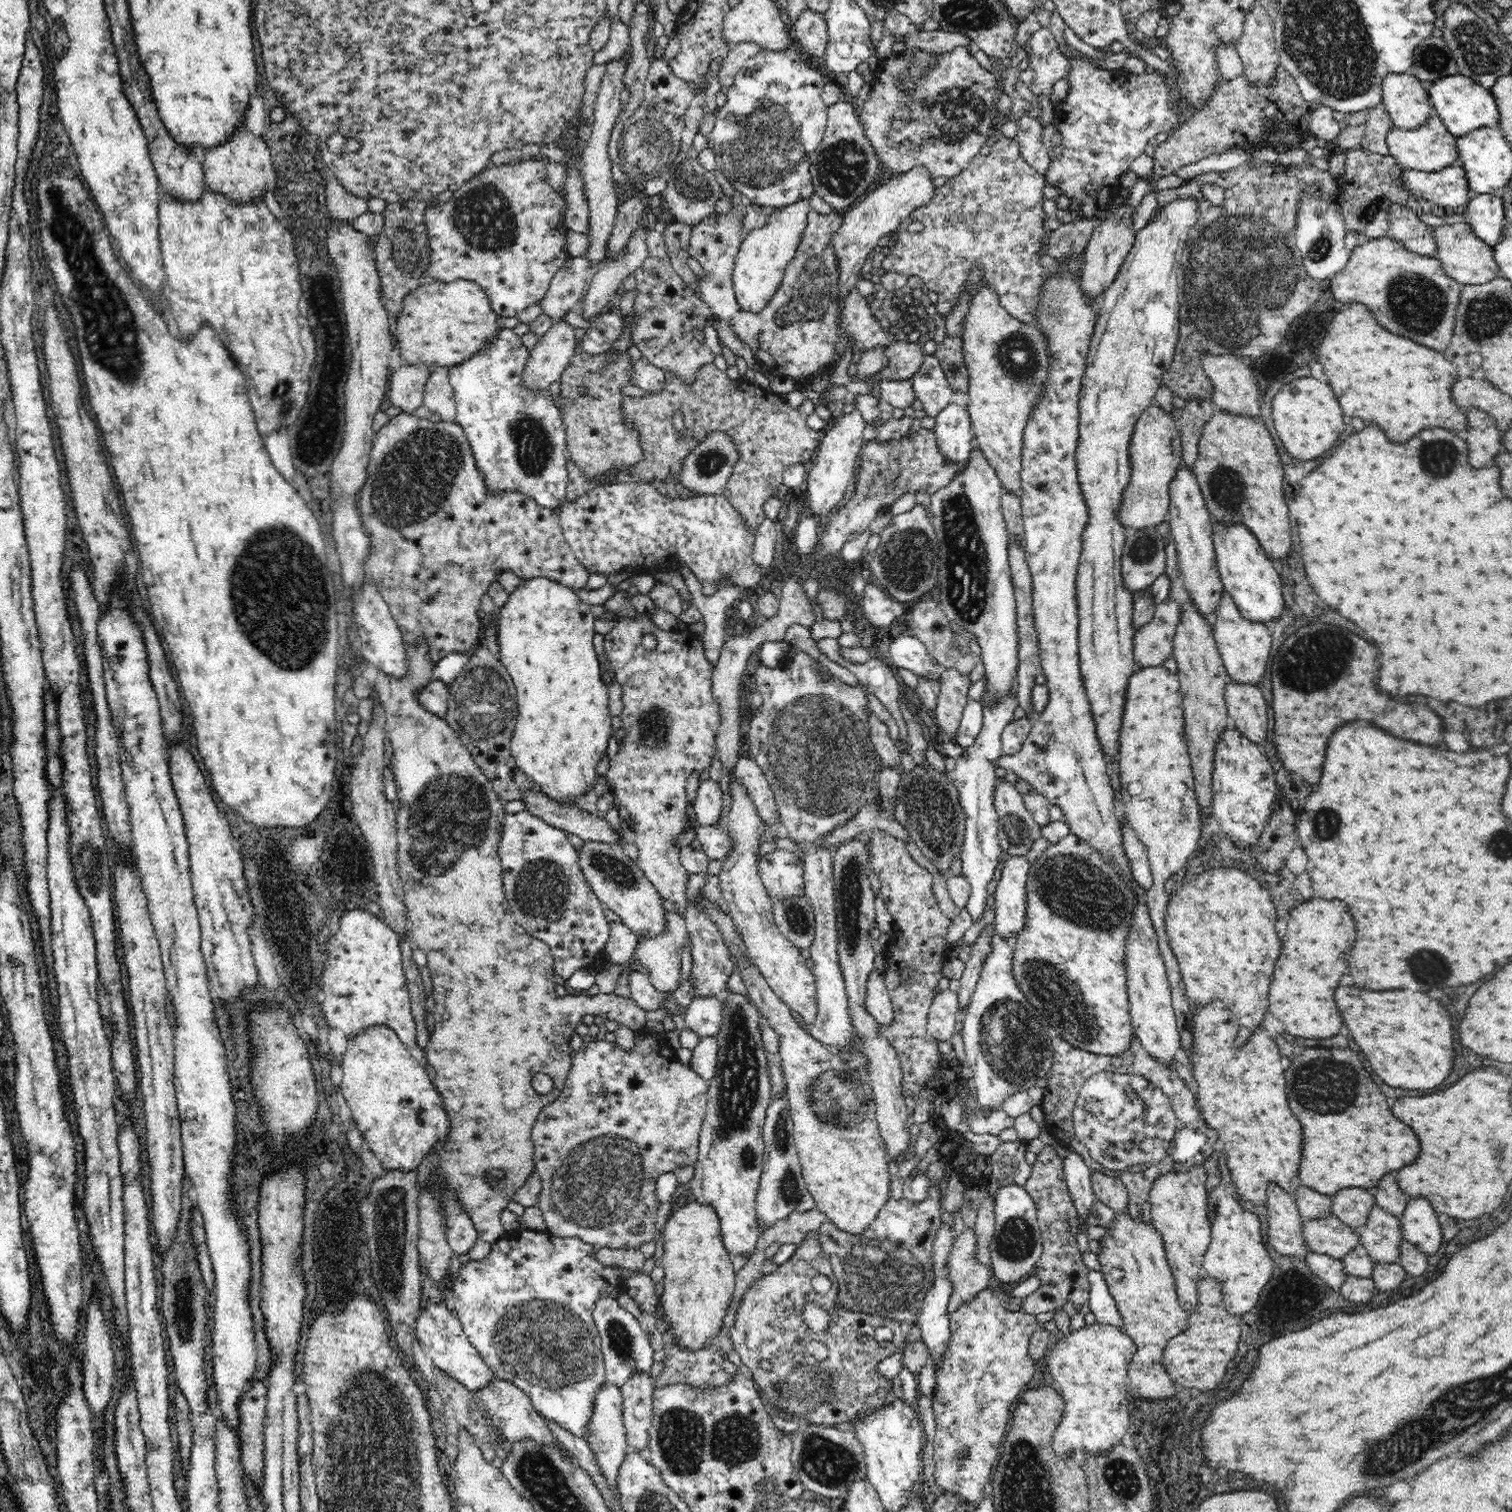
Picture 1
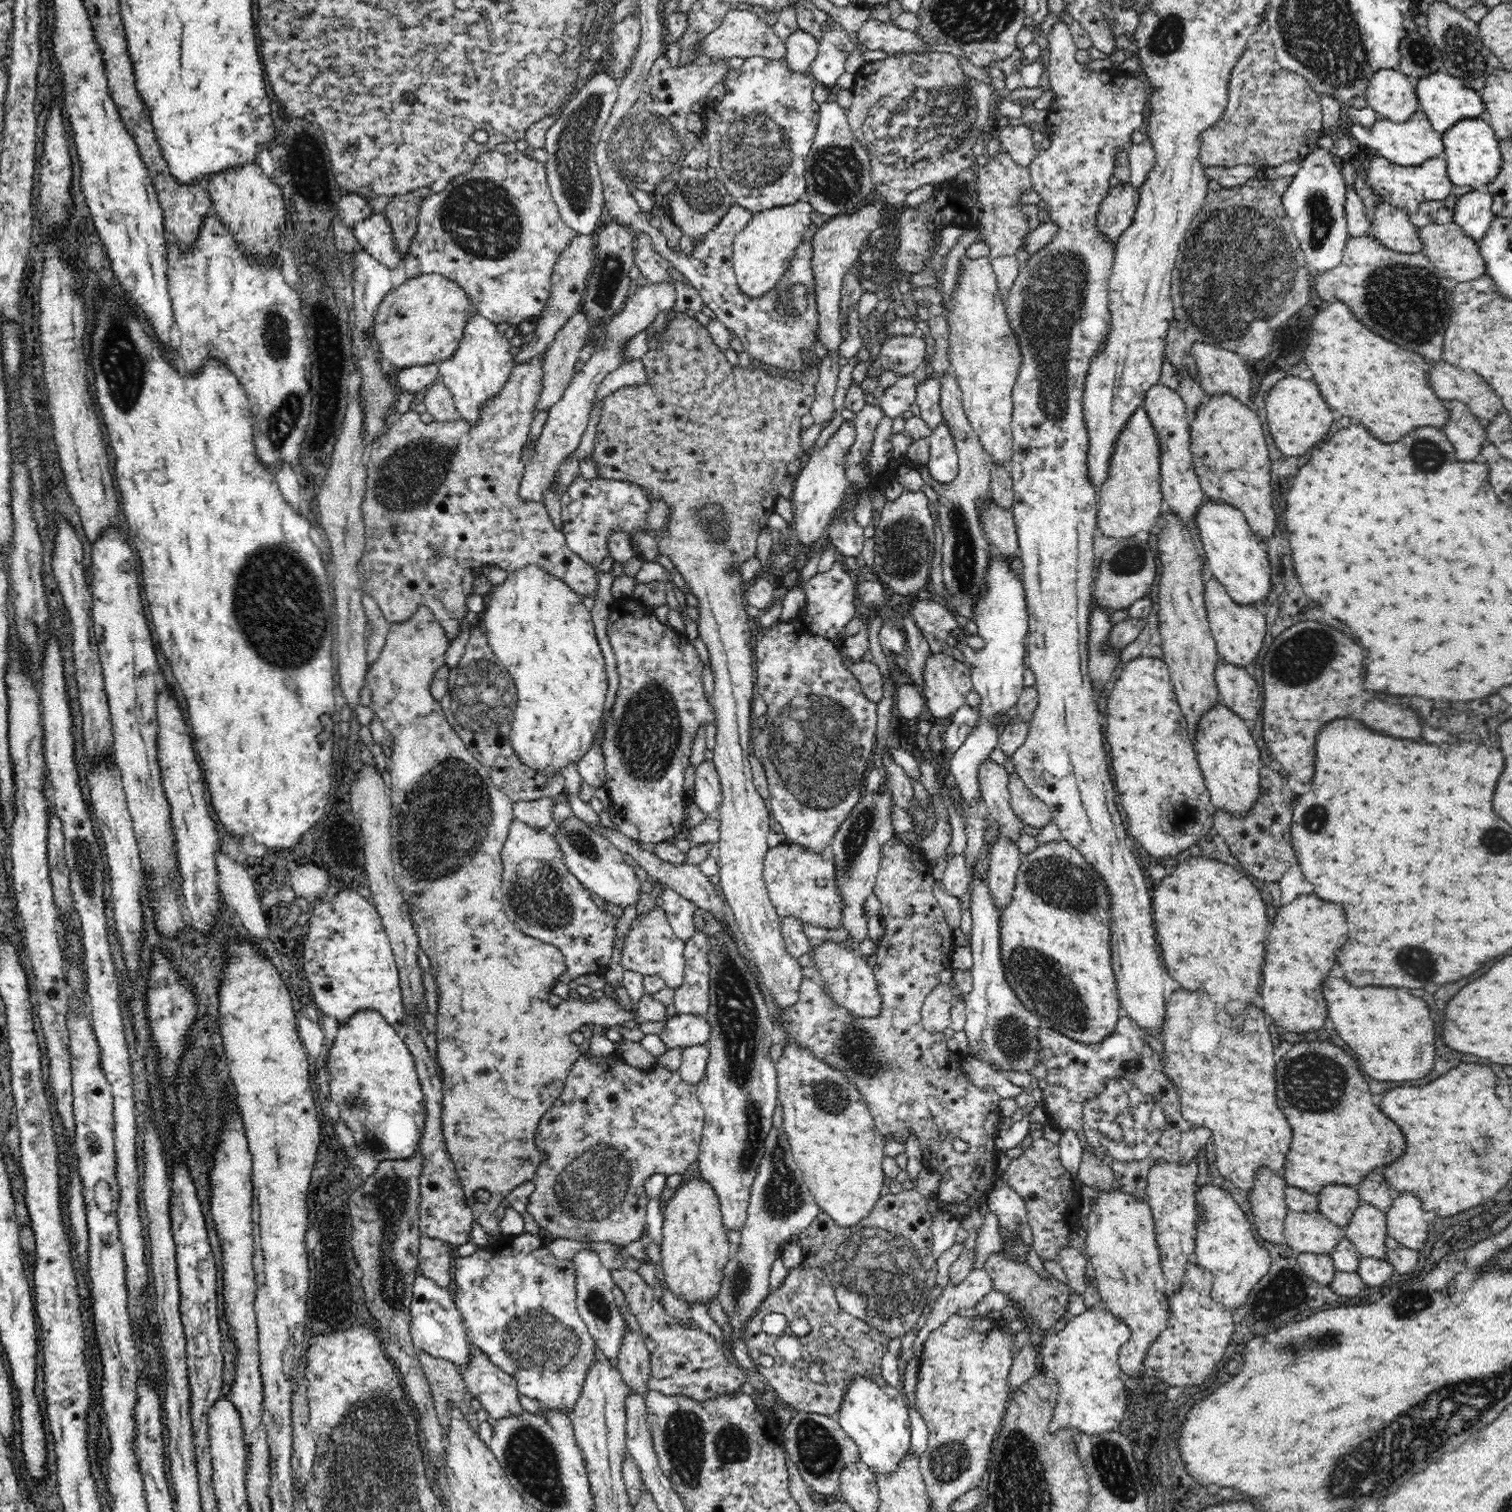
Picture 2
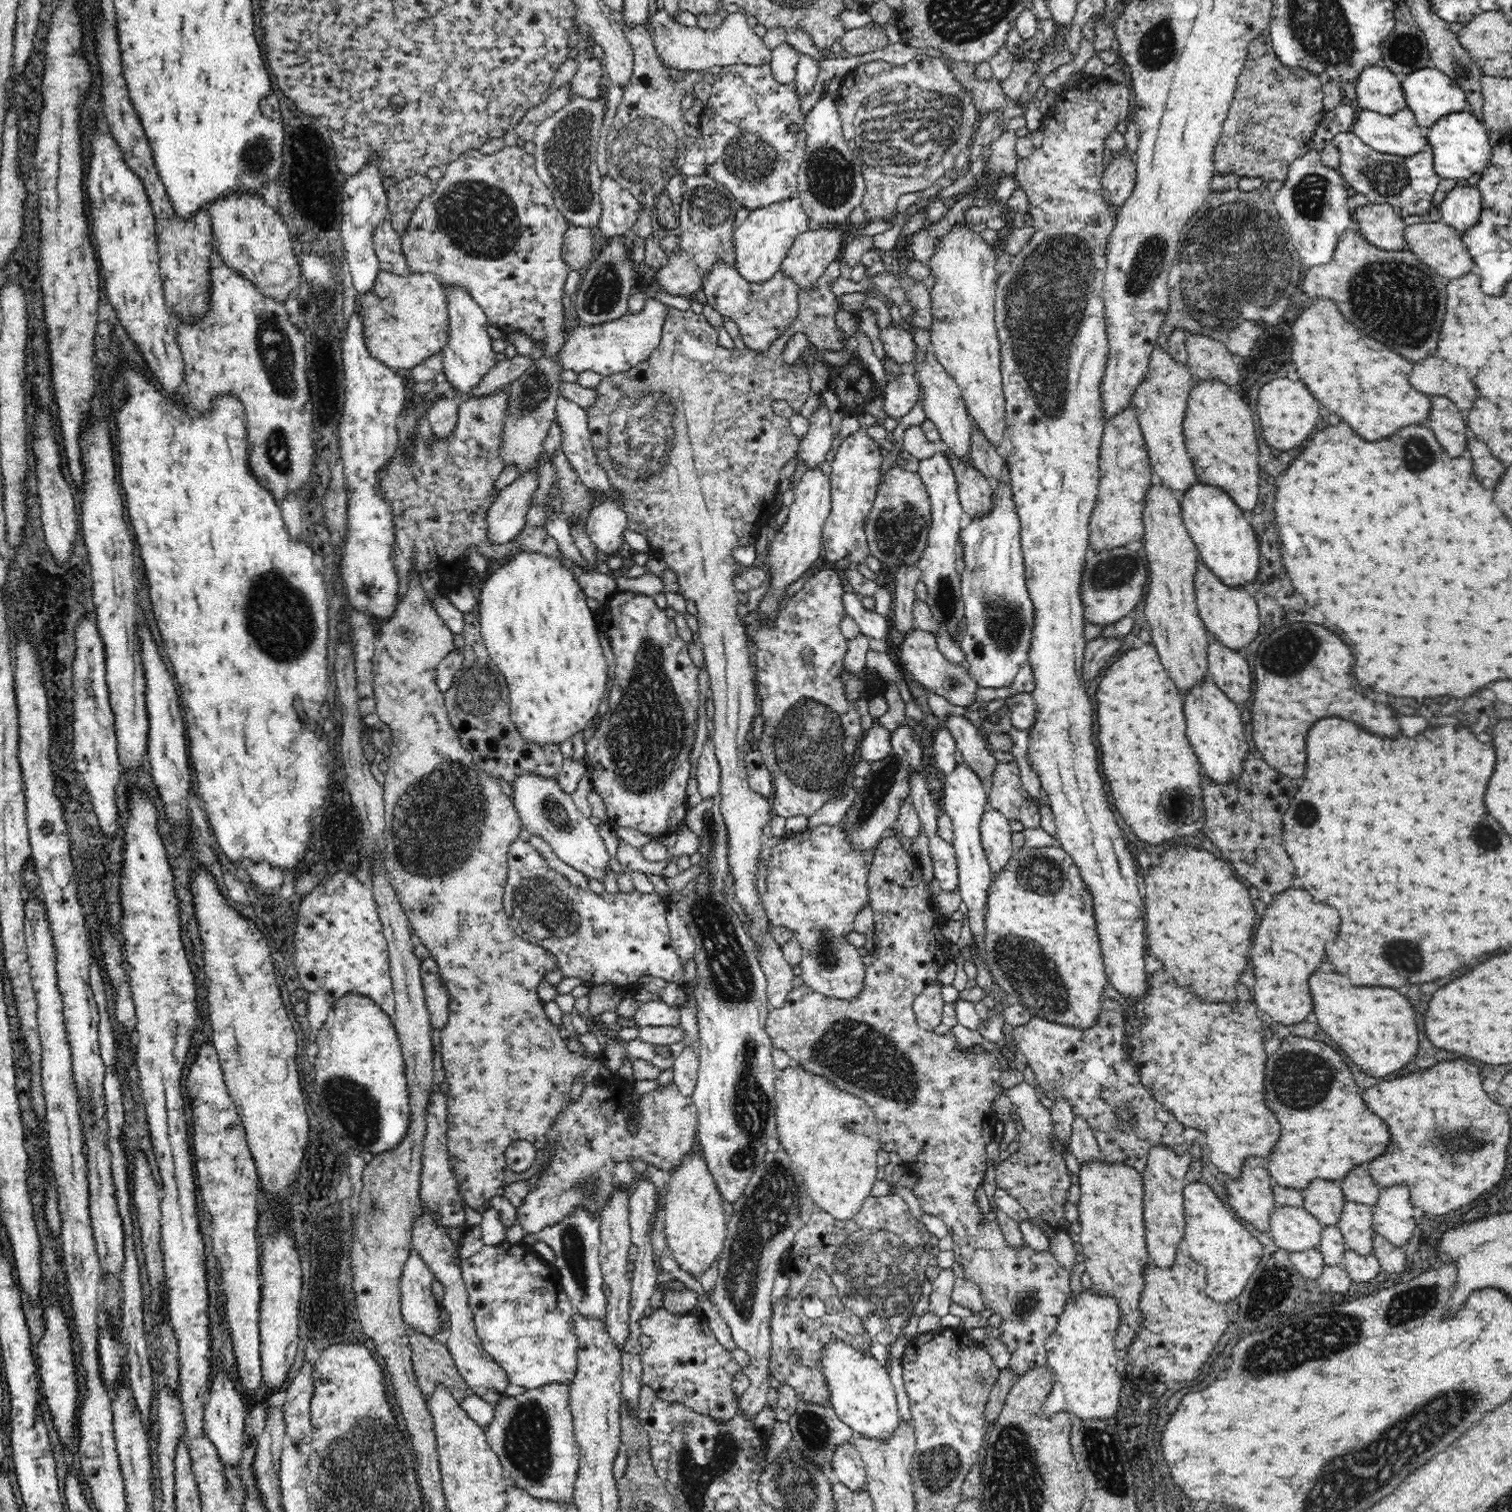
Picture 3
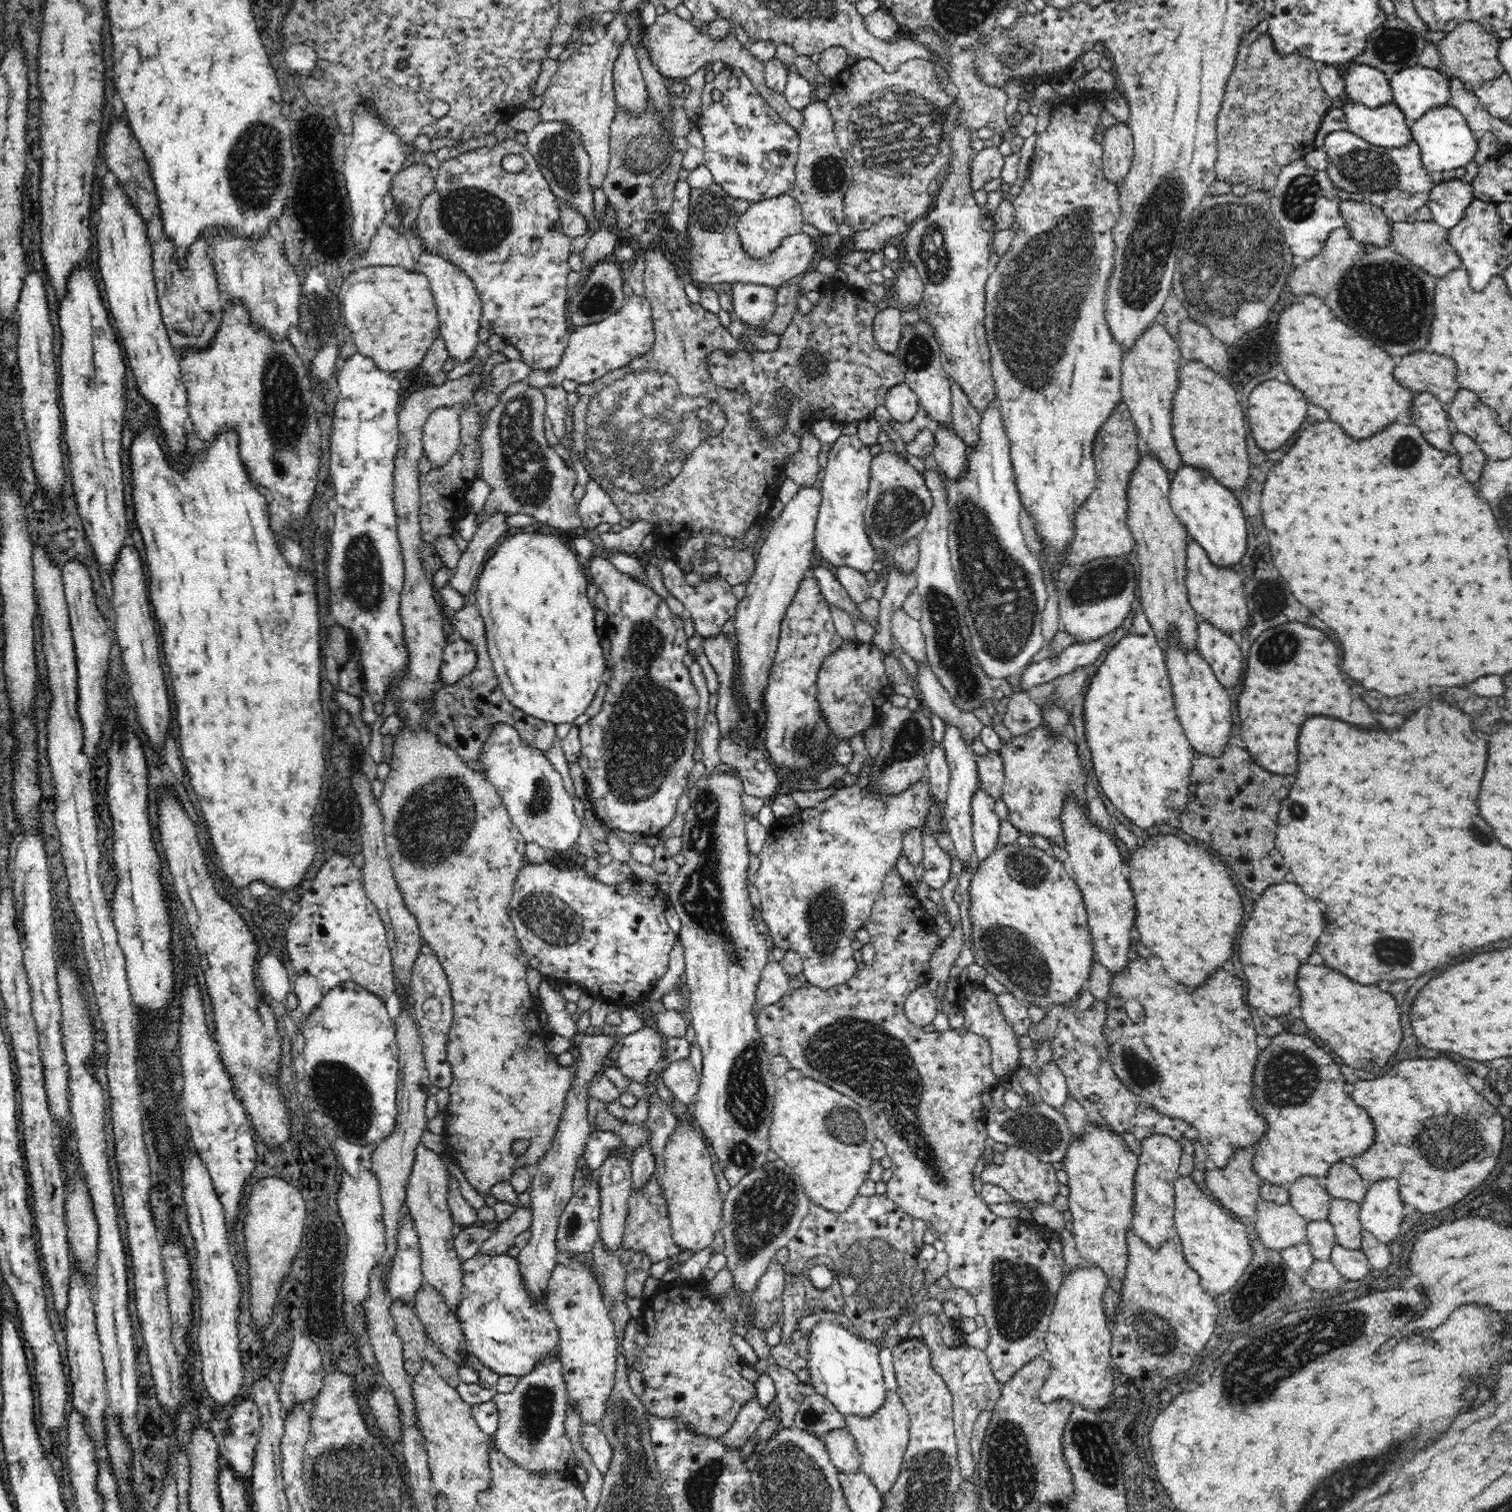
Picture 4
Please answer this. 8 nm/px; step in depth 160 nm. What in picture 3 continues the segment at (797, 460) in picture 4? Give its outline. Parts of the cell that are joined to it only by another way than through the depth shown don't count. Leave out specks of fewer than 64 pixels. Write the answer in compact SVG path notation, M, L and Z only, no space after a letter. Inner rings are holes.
M822 392L817 394L820 406L809 417L809 430L805 437L799 441L797 451L798 462L806 463L808 467L818 467L826 460L826 454L832 448L834 437L830 427L830 414L826 403L822 399Z

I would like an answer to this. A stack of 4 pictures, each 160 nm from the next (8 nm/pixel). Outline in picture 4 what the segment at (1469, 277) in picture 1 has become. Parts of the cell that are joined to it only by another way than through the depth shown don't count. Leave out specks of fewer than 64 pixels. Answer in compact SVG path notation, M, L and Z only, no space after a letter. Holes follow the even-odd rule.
M1415 220L1390 223L1391 238L1389 248L1394 252L1412 261L1413 265L1422 268L1426 273L1435 278L1442 277L1461 267L1458 253L1454 252L1450 244L1447 244L1448 230L1433 221L1418 222Z

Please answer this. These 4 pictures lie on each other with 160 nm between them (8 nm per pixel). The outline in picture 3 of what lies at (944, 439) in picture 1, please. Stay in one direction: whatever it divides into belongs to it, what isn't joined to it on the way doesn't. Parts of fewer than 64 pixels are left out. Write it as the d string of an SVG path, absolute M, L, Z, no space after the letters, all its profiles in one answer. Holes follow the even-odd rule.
M939 445L934 456L919 462L917 473L926 485L927 494L931 506L931 522L926 538L926 548L922 550L916 566L921 570L920 580L927 588L925 603L930 607L931 620L937 624L933 632L935 644L942 656L951 664L966 666L965 653L961 645L952 636L962 633L965 618L965 606L961 595L961 582L958 571L958 532L960 530L960 518L964 509L961 507L957 494L957 482L954 469L946 459L945 448Z

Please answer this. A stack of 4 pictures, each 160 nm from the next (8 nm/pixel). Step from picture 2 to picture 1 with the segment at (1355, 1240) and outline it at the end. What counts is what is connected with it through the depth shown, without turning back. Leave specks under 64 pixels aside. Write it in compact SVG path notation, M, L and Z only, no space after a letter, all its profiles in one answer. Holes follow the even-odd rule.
M1374 1205L1363 1225L1357 1231L1370 1258L1376 1263L1398 1263L1400 1244L1404 1241L1398 1217Z

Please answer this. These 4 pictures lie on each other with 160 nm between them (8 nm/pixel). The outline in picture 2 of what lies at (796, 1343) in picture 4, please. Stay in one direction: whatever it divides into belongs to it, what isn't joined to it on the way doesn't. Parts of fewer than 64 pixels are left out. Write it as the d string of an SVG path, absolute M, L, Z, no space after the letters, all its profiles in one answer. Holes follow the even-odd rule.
M798 1265L787 1270L787 1276L783 1282L769 1294L769 1297L762 1302L756 1316L750 1318L750 1322L746 1324L744 1339L747 1353L765 1382L774 1388L779 1403L789 1404L796 1411L836 1417L843 1392L856 1373L872 1379L880 1376L880 1362L888 1350L888 1341L892 1338L887 1338L885 1334L878 1332L878 1329L870 1328L870 1325L862 1319L844 1313L836 1301L833 1283L821 1268ZM772 1313L786 1316L787 1325L782 1334L794 1336L798 1340L801 1350L798 1358L806 1364L804 1368L796 1366L796 1358L794 1362L790 1362L778 1352L776 1340L780 1335L775 1336L762 1330L762 1318ZM796 1318L808 1320L811 1326L808 1334L798 1336L792 1333L790 1325ZM761 1354L772 1356L774 1364L771 1367L760 1365L758 1357Z

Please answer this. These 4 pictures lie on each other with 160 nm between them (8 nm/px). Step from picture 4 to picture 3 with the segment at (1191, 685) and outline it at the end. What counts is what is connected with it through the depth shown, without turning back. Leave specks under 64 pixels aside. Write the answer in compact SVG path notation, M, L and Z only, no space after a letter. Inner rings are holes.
M1204 677L1198 684L1188 687L1183 704L1186 736L1199 759L1204 775L1212 777L1218 783L1225 783L1237 777L1241 771L1242 762L1250 754L1238 706L1226 697L1226 694L1210 677Z

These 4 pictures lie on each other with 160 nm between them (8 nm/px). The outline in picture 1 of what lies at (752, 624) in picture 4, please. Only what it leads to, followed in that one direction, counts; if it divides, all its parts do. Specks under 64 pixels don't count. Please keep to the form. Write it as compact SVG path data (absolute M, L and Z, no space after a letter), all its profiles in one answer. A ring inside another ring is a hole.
M858 409L829 424L823 431L823 438L818 445L815 455L808 464L808 480L806 480L806 504L812 508L814 514L826 516L829 510L834 508L846 492L850 480L856 472L856 460L864 444L864 428L866 421Z

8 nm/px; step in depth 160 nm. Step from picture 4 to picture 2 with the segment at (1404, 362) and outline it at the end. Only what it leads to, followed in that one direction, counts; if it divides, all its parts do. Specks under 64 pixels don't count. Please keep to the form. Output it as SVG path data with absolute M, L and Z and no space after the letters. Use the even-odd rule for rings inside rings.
M1436 364L1430 370L1430 384L1444 402L1459 400L1487 424L1504 411L1490 386L1474 372L1464 372L1450 364Z

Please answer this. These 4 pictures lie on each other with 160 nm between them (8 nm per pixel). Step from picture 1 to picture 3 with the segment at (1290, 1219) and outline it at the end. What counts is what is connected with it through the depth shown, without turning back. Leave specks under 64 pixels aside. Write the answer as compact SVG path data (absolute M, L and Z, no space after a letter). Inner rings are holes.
M1248 1156L1238 1179L1222 1177L1228 1203L1238 1217L1251 1222L1262 1233L1269 1233L1270 1212L1276 1207L1274 1182L1267 1171L1266 1160Z

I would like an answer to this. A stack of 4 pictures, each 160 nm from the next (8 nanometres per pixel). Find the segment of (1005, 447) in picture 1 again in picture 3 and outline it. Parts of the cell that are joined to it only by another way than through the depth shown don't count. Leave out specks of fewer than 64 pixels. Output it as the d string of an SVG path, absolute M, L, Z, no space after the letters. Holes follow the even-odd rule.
M954 224L934 242L934 250L927 261L936 276L930 304L931 349L957 382L971 422L999 447L1004 440L1006 409L1002 373L999 372L1000 345L994 324L995 290L1000 276L996 272L995 249L984 244L982 236L972 232L968 224Z

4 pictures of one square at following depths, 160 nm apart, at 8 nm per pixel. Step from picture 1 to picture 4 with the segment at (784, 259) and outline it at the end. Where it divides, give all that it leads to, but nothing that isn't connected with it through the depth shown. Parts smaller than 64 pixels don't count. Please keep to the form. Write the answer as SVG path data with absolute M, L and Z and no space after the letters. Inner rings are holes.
M784 193L750 205L745 214L738 216L736 228L744 251L754 258L766 258L780 247L784 238L802 233L803 224L798 202L793 196Z

